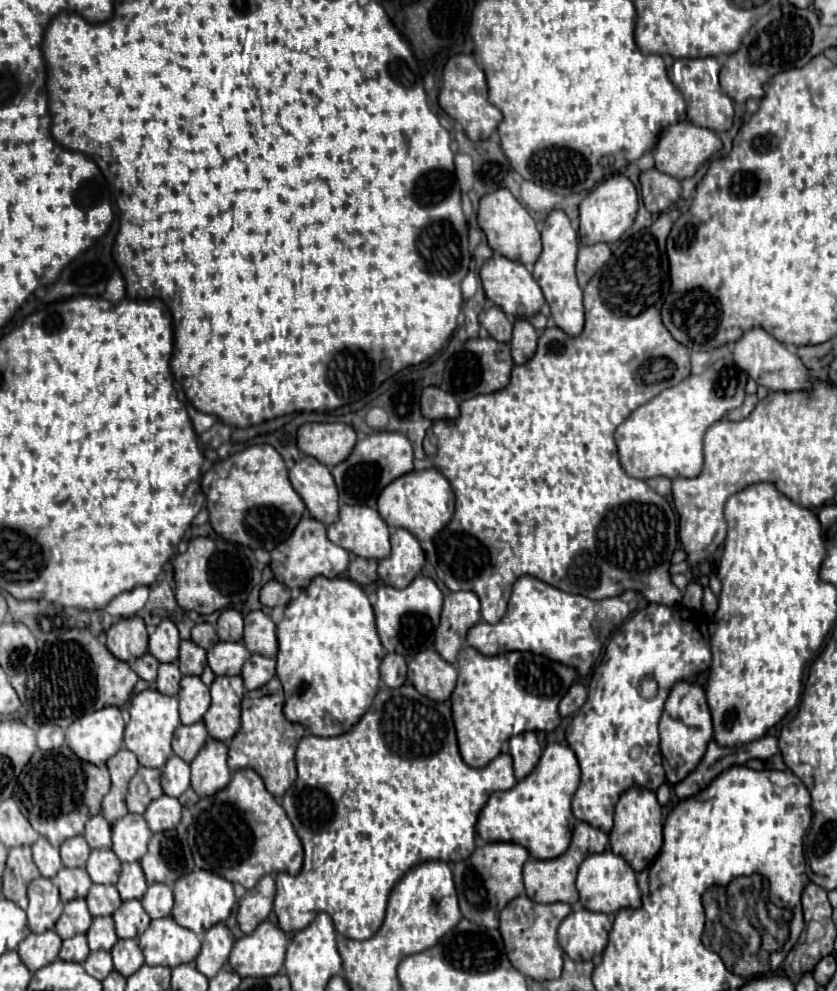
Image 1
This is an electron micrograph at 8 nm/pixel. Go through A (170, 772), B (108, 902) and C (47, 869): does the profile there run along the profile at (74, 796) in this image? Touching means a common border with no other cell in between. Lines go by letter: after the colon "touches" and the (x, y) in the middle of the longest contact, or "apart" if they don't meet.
A: apart
B: apart
C: touches (47, 839)

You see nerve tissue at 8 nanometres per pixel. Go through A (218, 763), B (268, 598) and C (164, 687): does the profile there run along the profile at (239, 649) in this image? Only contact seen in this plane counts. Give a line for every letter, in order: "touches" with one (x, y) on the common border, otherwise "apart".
A: apart
B: apart
C: apart

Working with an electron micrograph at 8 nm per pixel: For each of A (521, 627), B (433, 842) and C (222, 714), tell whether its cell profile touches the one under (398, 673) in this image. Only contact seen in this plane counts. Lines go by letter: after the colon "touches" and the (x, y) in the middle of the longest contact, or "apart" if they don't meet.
A: apart
B: touches (394, 687)
C: apart

